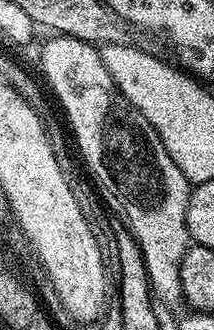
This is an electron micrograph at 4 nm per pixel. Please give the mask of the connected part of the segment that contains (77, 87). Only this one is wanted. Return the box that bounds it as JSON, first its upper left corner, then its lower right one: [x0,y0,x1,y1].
[40,34,190,300]

